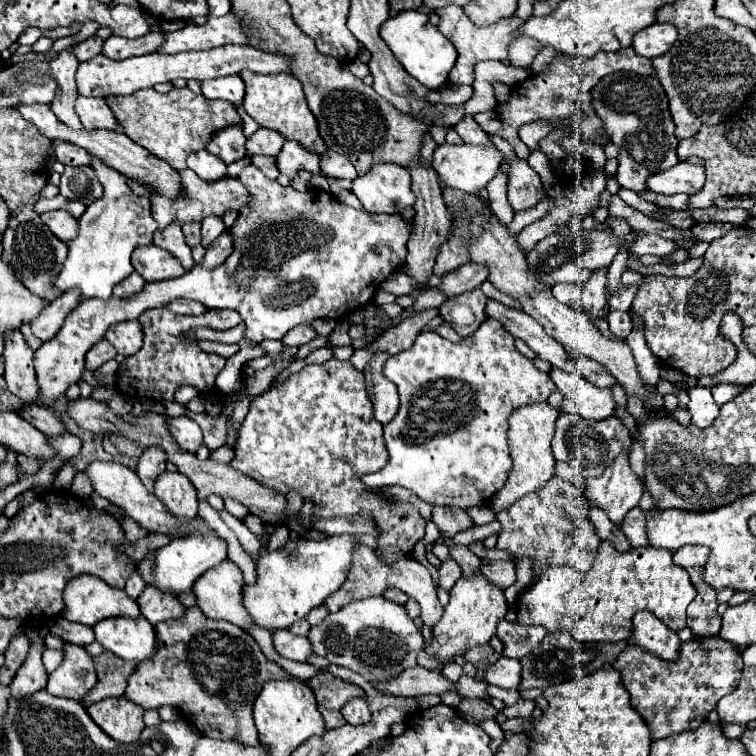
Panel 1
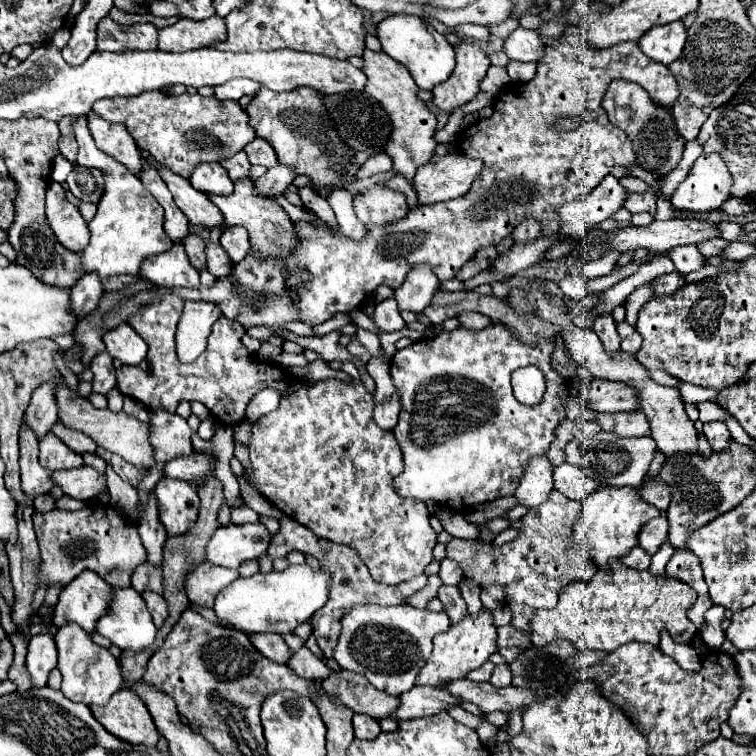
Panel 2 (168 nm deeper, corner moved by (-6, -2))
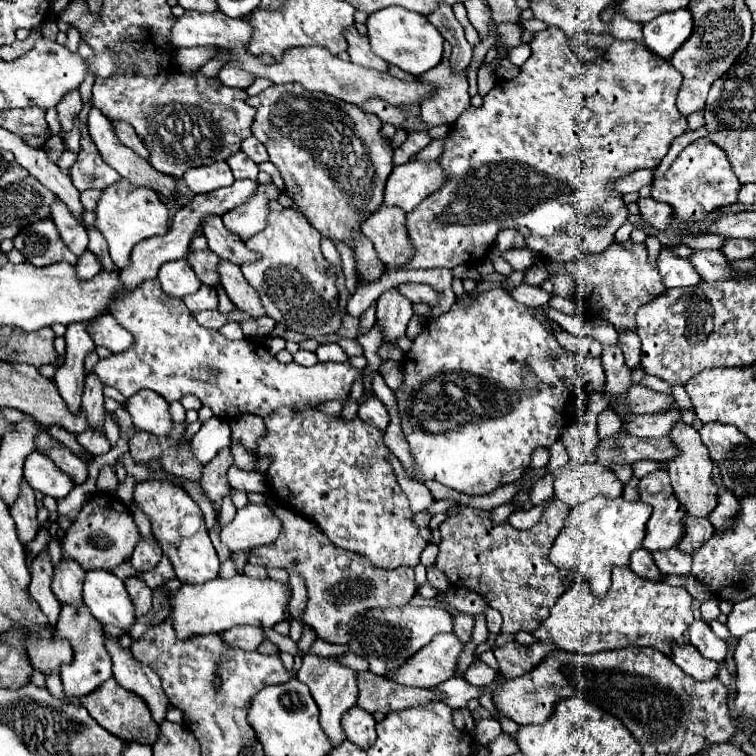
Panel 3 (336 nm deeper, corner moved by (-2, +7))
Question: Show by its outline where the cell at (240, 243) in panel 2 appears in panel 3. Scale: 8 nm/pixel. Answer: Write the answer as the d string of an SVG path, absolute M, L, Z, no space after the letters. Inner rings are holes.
M273 183L259 185L259 191L243 207L235 207L223 215L223 225L233 231L239 239L247 241L257 231L265 229L267 203L269 199L277 199L279 193L281 191Z

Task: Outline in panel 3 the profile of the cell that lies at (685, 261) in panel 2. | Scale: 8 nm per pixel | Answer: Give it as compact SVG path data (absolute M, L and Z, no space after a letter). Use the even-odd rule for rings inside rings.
M695 249L687 259L689 263L693 263L693 269L701 275L703 281L725 281L735 279L737 275L727 267L727 259L721 251Z

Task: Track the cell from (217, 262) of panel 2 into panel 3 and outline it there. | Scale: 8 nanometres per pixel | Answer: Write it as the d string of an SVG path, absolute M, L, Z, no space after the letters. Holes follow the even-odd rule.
M221 259L217 265L217 273L221 277L221 285L227 291L229 299L235 303L235 307L251 313L253 317L263 317L263 305L253 287L247 283L247 279L241 275L241 267L237 263L229 263L227 259Z

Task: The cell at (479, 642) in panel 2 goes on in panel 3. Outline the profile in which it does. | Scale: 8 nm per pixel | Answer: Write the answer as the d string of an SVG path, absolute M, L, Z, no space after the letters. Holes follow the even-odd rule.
M439 633L433 641L407 659L389 679L411 685L411 687L437 687L455 675L459 655L465 649L465 643L455 637L455 633Z

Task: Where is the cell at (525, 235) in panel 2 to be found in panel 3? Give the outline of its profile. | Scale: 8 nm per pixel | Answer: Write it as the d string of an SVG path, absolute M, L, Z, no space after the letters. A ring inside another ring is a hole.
M505 229L497 235L495 247L499 251L507 251L507 249L513 249L513 247L525 247L525 237L515 229Z

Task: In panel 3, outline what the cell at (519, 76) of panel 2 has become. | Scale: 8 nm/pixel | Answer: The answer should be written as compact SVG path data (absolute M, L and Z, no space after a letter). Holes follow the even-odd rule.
M523 43L523 45L519 45L518 47L513 47L513 49L509 49L509 55L507 55L507 59L513 63L513 65L517 65L517 67L521 67L527 59L529 59L531 55L531 49L529 44Z

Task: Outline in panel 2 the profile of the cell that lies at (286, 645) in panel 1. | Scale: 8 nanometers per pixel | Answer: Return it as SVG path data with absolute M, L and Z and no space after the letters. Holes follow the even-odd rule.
M249 634L249 640L265 658L269 658L273 662L285 664L291 658L283 636L277 636L277 634Z

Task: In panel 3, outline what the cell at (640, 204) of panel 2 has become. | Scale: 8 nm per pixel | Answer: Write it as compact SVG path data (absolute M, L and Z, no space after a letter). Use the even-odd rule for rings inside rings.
M645 197L645 199L639 199L637 205L639 205L639 211L641 211L641 217L647 223L651 223L657 229L665 229L667 227L669 215L673 213L673 209L667 203L655 201L653 197Z

